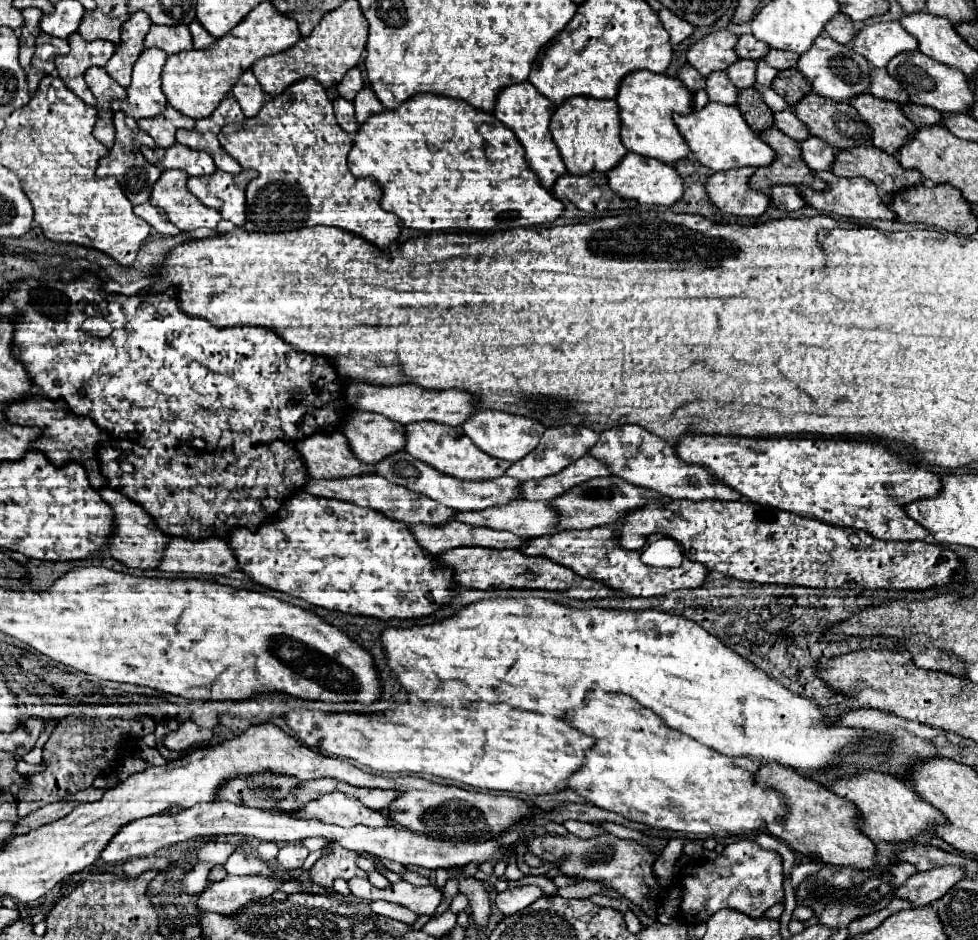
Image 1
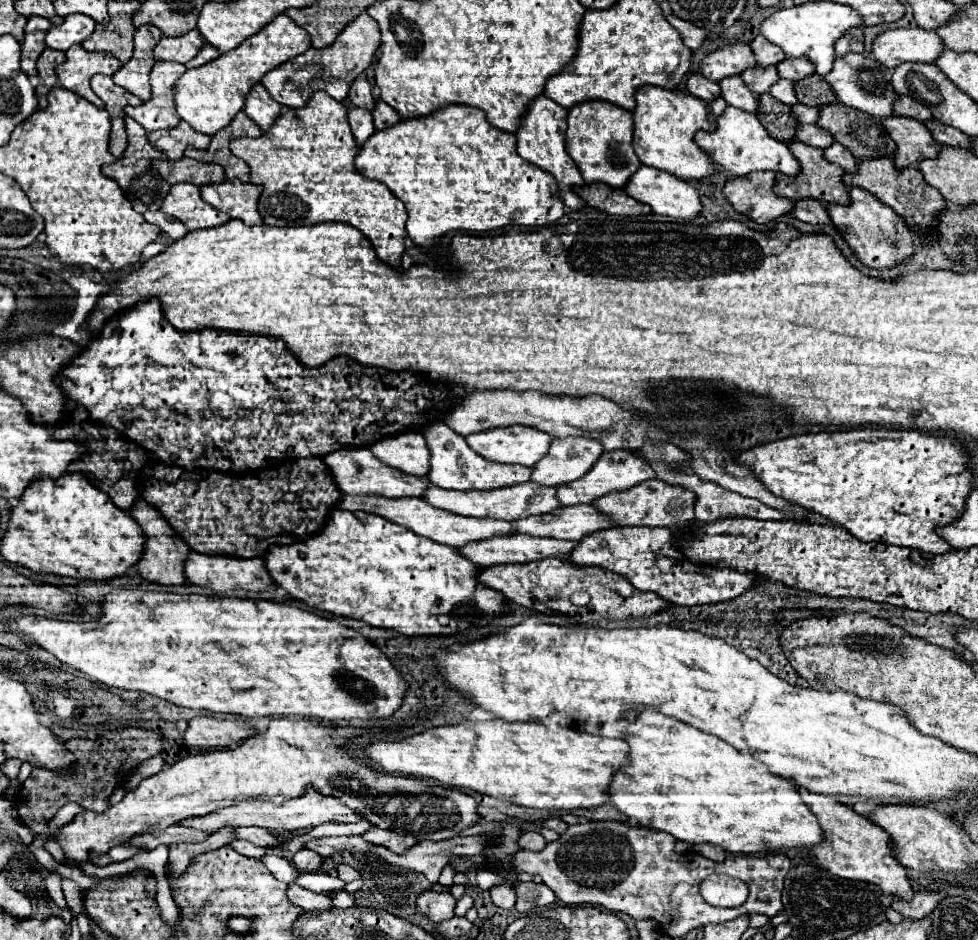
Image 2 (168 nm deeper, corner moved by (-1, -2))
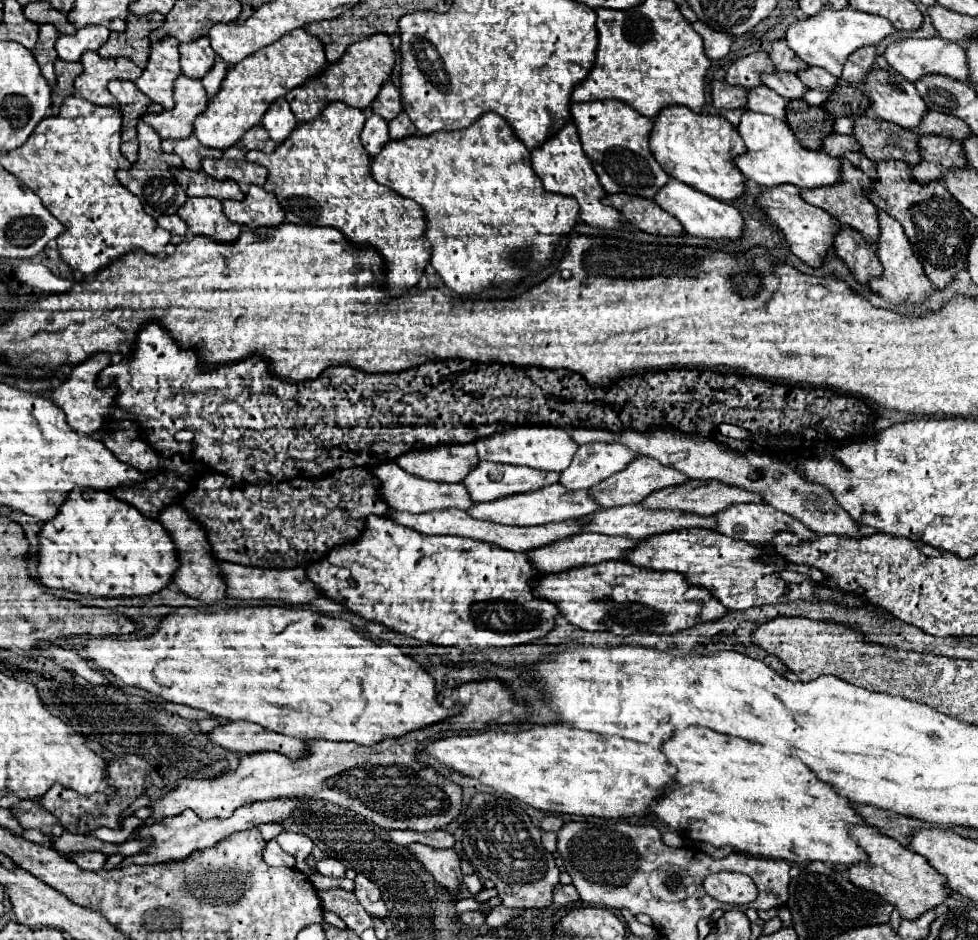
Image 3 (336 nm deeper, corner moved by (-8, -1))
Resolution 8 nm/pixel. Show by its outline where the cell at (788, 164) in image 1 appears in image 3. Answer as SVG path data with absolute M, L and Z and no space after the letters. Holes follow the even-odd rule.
M842 158L842 174L844 174L844 182L836 184L836 186L828 186L828 188L814 188L814 190L802 190L802 198L808 204L814 204L826 212L830 212L836 220L840 220L842 226L848 226L856 232L860 232L864 236L866 242L876 244L878 236L880 236L880 224L878 224L878 208L870 202L870 198L864 194L866 190L872 188L872 180L858 168L850 166L850 162L844 162Z

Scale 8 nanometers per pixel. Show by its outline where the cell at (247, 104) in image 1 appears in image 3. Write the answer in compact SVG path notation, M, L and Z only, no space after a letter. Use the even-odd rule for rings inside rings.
M280 98L264 114L262 126L268 130L270 138L280 144L292 134L292 130L298 126L298 122L296 122L296 116L292 114L288 102L284 98Z

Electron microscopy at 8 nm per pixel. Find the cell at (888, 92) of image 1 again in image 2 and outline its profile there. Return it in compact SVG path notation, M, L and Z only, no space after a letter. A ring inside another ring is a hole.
M899 95L899 99L895 99L895 113L897 115L905 115L905 117L913 117L917 121L931 119L931 111L927 111L925 105L917 103L915 99L901 97L901 95Z

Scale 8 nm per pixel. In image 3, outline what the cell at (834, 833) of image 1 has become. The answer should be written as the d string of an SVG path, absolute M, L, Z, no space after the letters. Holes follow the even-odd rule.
M854 826L852 836L870 856L870 866L864 864L848 868L848 876L856 886L882 896L886 902L896 906L900 916L906 920L916 920L926 910L944 904L944 900L948 898L946 878L938 870L934 870L924 856L900 846L888 836L882 836L874 826Z

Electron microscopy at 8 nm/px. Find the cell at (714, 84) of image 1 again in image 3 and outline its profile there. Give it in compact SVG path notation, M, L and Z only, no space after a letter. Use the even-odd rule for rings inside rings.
M758 86L758 88L748 90L748 108L752 112L770 114L774 118L786 120L786 106L788 106L788 100L766 86Z

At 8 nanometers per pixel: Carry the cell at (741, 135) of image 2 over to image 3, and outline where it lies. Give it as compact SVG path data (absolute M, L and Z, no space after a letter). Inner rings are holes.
M744 110L738 134L744 140L748 152L740 158L736 158L738 170L748 178L754 180L758 186L780 186L780 184L794 184L798 188L822 188L822 186L834 186L842 182L842 160L826 154L824 150L812 152L798 144L796 136L788 128L786 122L768 116Z

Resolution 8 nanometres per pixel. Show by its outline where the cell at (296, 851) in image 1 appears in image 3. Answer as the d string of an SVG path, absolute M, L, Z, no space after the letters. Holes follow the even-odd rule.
M324 858L316 864L316 868L318 868L320 874L332 876L332 878L342 878L346 874L346 866L336 858Z

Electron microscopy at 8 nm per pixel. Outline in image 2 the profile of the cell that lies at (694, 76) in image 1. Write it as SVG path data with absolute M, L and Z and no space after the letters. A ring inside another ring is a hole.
M693 73L687 79L687 91L703 101L713 101L715 97L719 97L719 85L707 77L703 77L701 73Z

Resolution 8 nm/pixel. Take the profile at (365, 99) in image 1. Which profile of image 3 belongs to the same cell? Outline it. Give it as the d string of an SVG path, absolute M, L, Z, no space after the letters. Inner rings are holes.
M406 112L398 114L392 122L390 122L390 138L392 140L402 140L402 138L410 138L416 134L416 126L410 122L410 118L406 116Z

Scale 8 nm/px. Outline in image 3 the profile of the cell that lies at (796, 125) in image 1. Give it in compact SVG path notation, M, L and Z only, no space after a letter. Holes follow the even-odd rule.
M830 134L826 140L824 140L824 146L822 150L830 156L842 156L844 152L860 152L860 146L858 146L858 140L854 136L842 136L842 134Z

